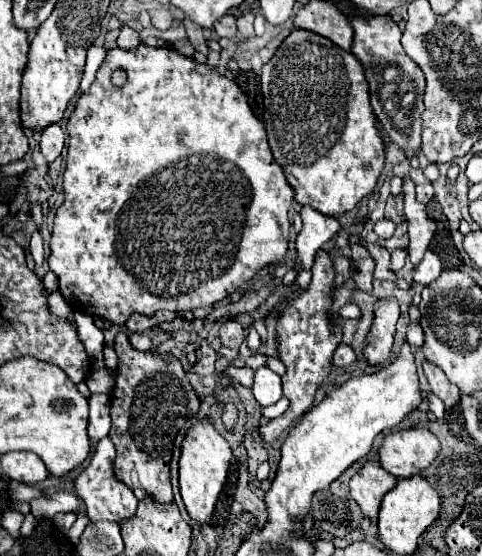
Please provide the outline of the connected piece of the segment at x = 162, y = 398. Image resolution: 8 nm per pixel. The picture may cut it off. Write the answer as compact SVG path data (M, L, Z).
M124 332L116 334L114 350L118 354L118 376L110 394L110 440L116 448L114 474L134 492L140 502L150 498L158 500L158 504L172 504L170 458L174 438L178 430L184 428L188 418L198 414L200 400L188 382L182 364L172 354L134 350Z

